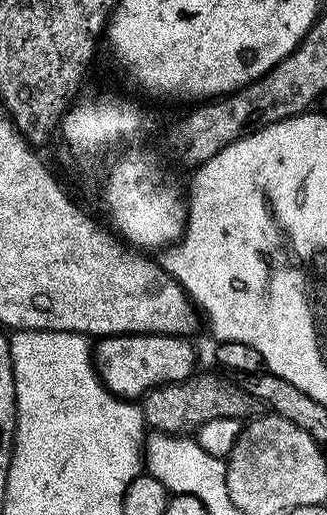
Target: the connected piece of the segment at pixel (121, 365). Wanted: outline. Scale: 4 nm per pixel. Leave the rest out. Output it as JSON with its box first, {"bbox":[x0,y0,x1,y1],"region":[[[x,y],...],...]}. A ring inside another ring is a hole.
{"bbox":[95,334,197,400],"region":[[[113,334],[95,346],[95,365],[101,384],[126,400],[141,400],[156,386],[193,377],[197,354],[190,339],[176,334]]]}

